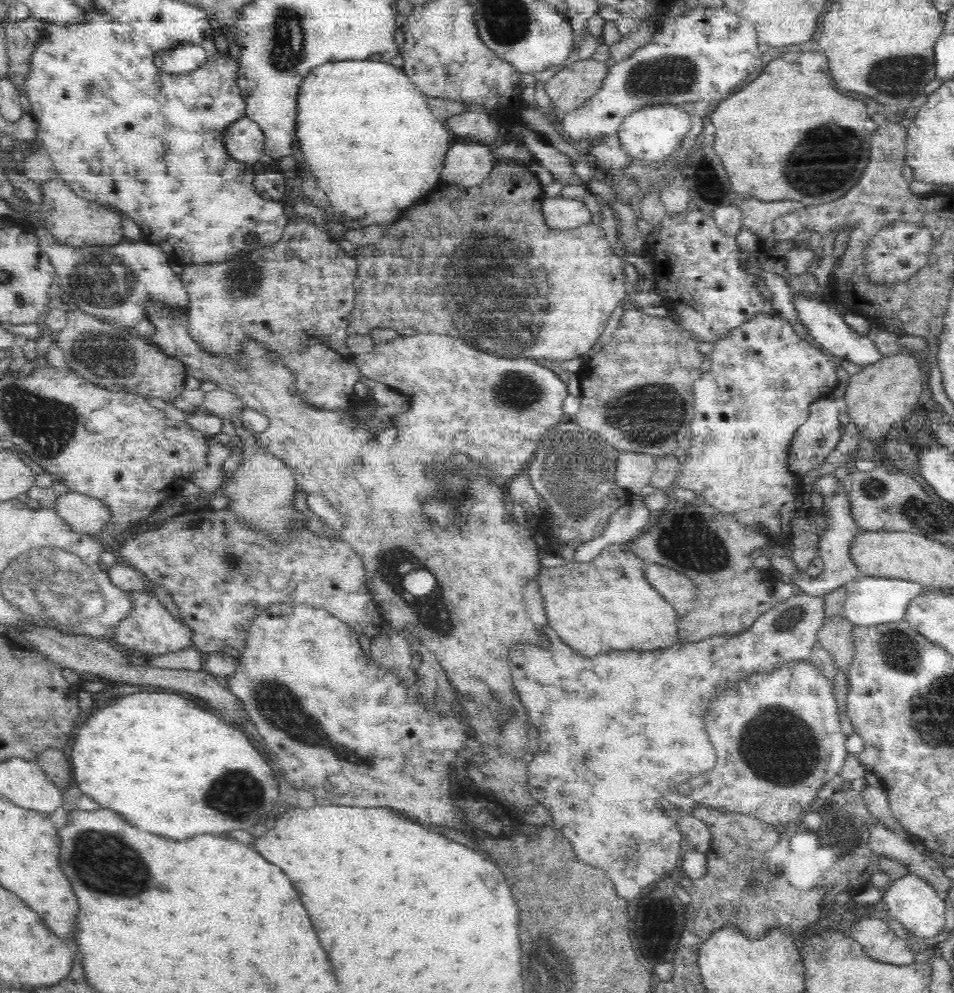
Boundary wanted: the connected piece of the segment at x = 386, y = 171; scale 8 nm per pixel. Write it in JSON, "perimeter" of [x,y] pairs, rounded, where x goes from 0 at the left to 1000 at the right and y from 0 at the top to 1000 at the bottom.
{"perimeter":[[[361,60],[361,62],[346,62],[328,68],[321,79],[314,84],[312,92],[312,115],[310,115],[310,133],[314,143],[314,153],[319,161],[323,163],[325,175],[329,175],[335,183],[335,188],[344,197],[347,206],[364,220],[370,223],[379,221],[384,216],[394,211],[409,211],[410,209],[423,210],[432,207],[438,199],[451,193],[460,184],[460,177],[463,173],[466,157],[472,147],[472,131],[459,121],[450,109],[448,98],[443,96],[438,88],[428,79],[428,76],[409,63],[393,60]]]}

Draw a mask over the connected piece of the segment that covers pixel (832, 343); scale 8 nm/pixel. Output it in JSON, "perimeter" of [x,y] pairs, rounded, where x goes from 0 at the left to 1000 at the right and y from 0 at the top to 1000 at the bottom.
{"perimeter":[[[836,293],[836,296],[830,300],[832,309],[836,314],[838,323],[846,330],[847,334],[858,344],[861,348],[875,361],[889,363],[901,371],[907,371],[912,367],[920,365],[926,356],[920,352],[909,337],[896,335],[887,325],[876,310],[868,309],[867,305],[858,301],[850,301],[843,298],[843,295]]]}

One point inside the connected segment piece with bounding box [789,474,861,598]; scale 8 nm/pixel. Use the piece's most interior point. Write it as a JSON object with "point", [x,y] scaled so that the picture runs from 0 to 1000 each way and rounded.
{"point":[881,574]}

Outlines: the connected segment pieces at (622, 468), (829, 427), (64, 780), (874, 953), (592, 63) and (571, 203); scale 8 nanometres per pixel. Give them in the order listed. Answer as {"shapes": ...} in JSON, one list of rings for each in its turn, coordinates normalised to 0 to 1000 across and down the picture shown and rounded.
{"shapes":[[[[650,454],[646,465],[645,486],[652,493],[670,497],[672,492],[683,485],[689,464],[683,458]]],[[[874,399],[862,400],[851,405],[847,413],[847,421],[843,424],[843,427],[836,430],[826,451],[825,465],[830,477],[835,476],[843,479],[851,473],[857,472],[871,455],[877,451],[885,433],[885,429],[882,429],[879,424],[883,412],[882,403]]],[[[49,753],[37,764],[38,769],[48,778],[48,781],[65,796],[77,792],[77,778],[67,757],[63,754]]],[[[915,923],[898,925],[893,930],[892,945],[895,945],[916,968],[941,973],[953,973],[959,968],[955,950],[941,945],[929,926]]],[[[617,58],[602,61],[571,83],[579,107],[593,115],[610,107],[633,85],[640,63]]],[[[571,198],[567,207],[574,230],[595,232],[619,224],[621,215],[610,202],[600,199]]]]}

